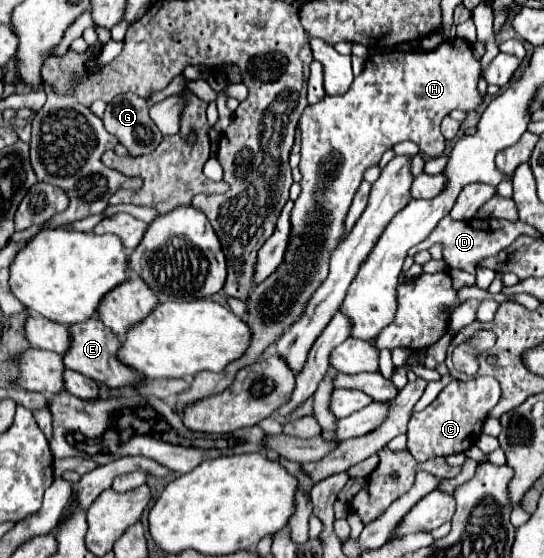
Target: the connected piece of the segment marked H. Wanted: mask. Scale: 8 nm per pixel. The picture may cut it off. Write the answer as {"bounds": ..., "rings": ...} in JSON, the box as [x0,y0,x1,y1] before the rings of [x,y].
{"bounds":[175,37,483,413],"rings":[[[459,37],[447,39],[435,51],[427,51],[427,53],[403,53],[397,49],[375,53],[367,57],[365,69],[361,71],[361,75],[355,77],[351,89],[345,95],[335,95],[335,97],[327,95],[323,101],[309,105],[303,111],[303,117],[299,119],[299,129],[301,129],[299,171],[303,175],[301,195],[295,201],[295,207],[291,211],[291,235],[289,235],[289,245],[287,245],[283,263],[277,267],[277,271],[271,277],[267,277],[267,281],[255,285],[249,293],[247,325],[251,329],[251,343],[243,353],[243,357],[227,365],[227,369],[223,369],[221,373],[213,373],[213,371],[197,373],[191,383],[191,389],[181,393],[177,399],[177,407],[175,407],[177,413],[183,411],[183,405],[189,405],[199,397],[209,397],[211,393],[221,393],[223,389],[227,389],[241,367],[261,361],[263,353],[283,335],[283,331],[303,315],[311,295],[319,289],[319,285],[325,281],[329,273],[331,253],[345,239],[343,223],[351,207],[351,201],[355,197],[355,191],[363,181],[363,173],[369,167],[377,165],[381,161],[381,155],[399,141],[413,141],[419,145],[423,155],[439,157],[445,149],[445,139],[439,131],[443,117],[449,115],[453,109],[463,109],[463,111],[477,109],[477,105],[483,101],[483,95],[479,95],[477,91],[479,69],[481,69],[481,61],[475,57],[471,43]]]}

